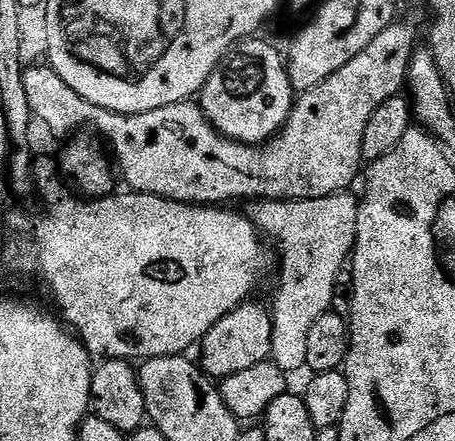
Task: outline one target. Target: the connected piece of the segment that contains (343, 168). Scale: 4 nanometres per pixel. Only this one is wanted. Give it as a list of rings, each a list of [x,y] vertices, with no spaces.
[[[395,21],[359,57],[351,57],[339,73],[331,73],[315,89],[304,92],[294,102],[293,111],[288,122],[279,134],[267,143],[237,143],[213,127],[205,116],[200,102],[186,101],[175,105],[163,105],[163,109],[151,109],[138,115],[120,115],[91,105],[59,73],[48,65],[29,66],[22,70],[23,87],[26,90],[28,107],[34,118],[43,123],[53,135],[68,137],[82,129],[92,129],[111,148],[119,164],[119,175],[130,183],[134,192],[170,199],[176,203],[196,203],[198,205],[229,205],[232,199],[242,201],[311,199],[327,197],[329,194],[348,192],[356,181],[357,174],[362,174],[363,137],[367,133],[367,121],[375,114],[375,109],[383,101],[402,94],[406,90],[409,66],[413,53],[418,50],[417,27],[413,23]]]

